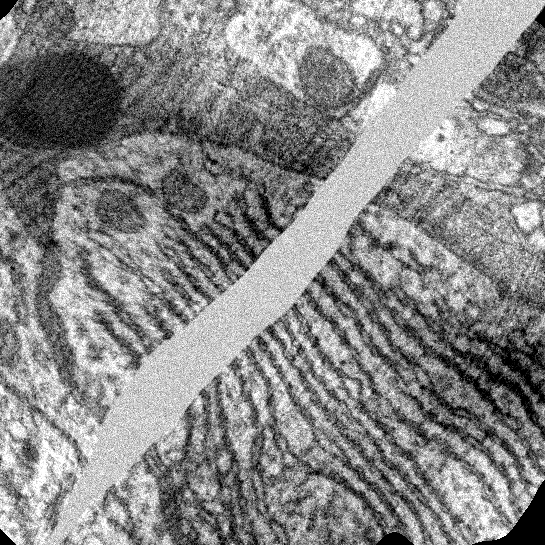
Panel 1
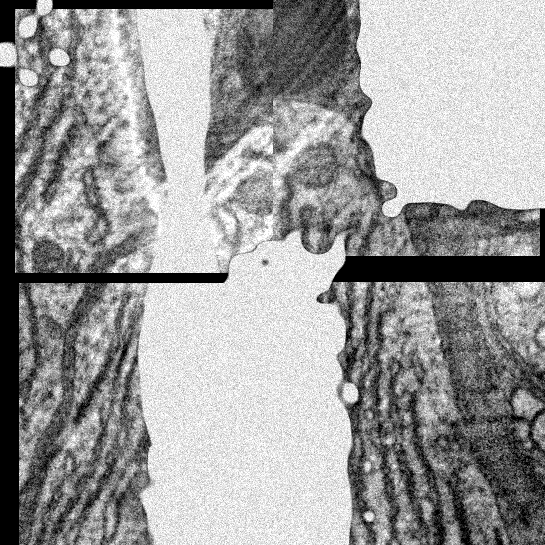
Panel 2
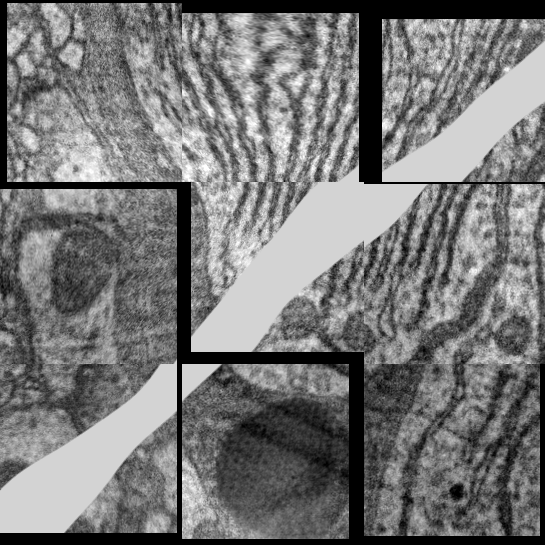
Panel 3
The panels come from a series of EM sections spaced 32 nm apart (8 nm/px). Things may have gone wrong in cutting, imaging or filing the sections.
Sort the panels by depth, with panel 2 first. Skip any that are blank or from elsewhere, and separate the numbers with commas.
2, 3, 1

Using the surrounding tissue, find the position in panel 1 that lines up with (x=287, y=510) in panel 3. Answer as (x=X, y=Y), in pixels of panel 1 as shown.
(x=22, y=84)

